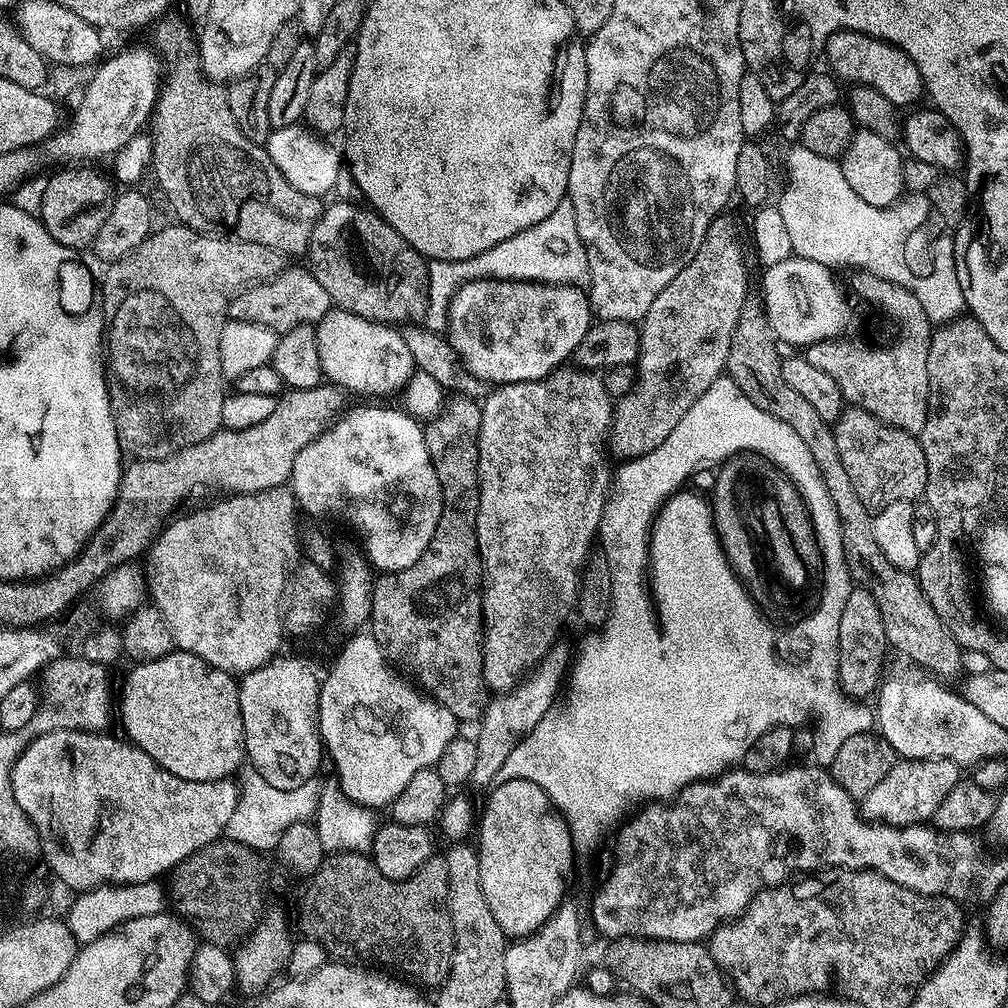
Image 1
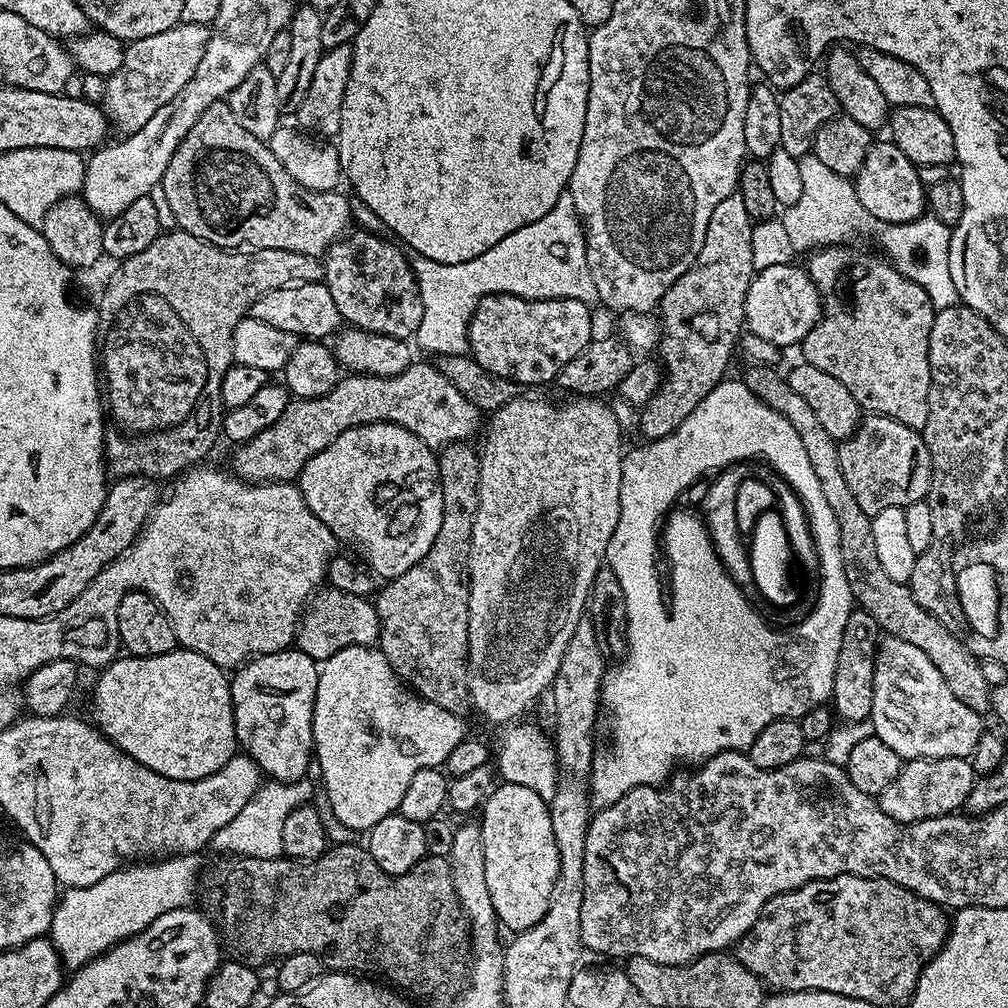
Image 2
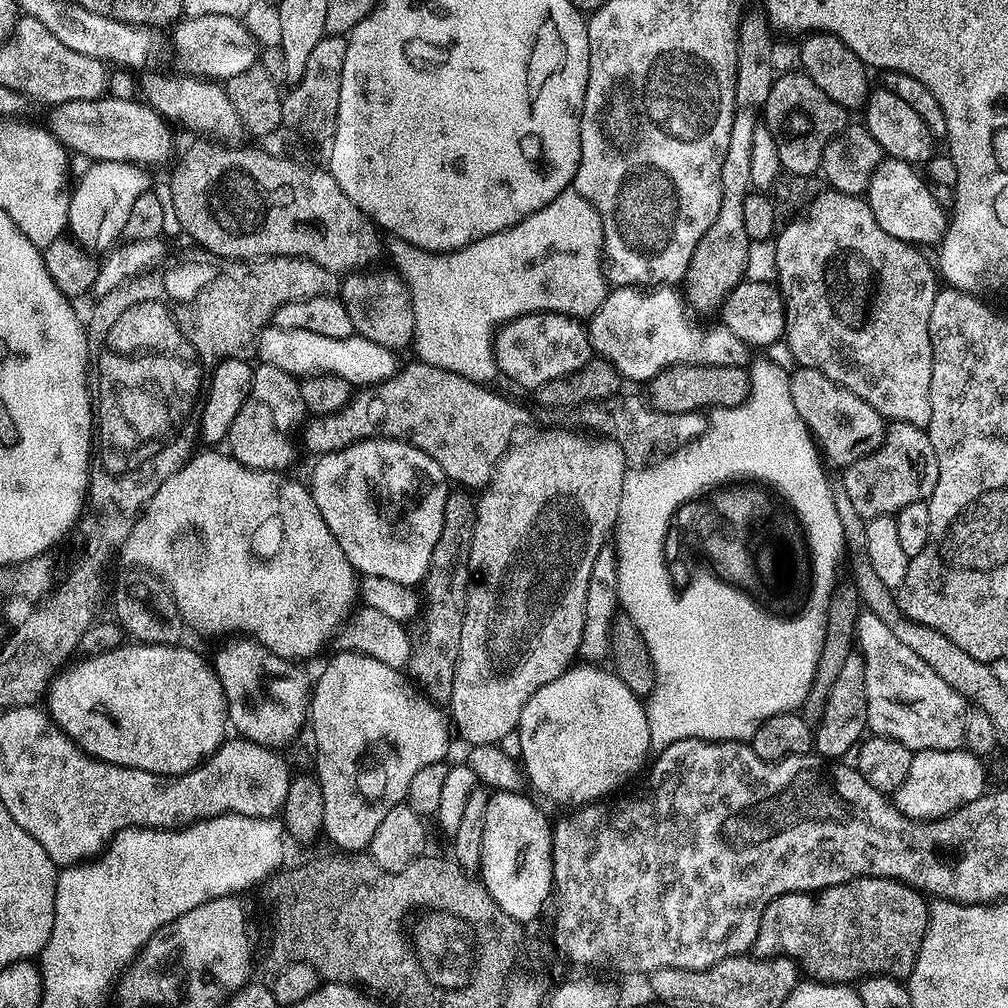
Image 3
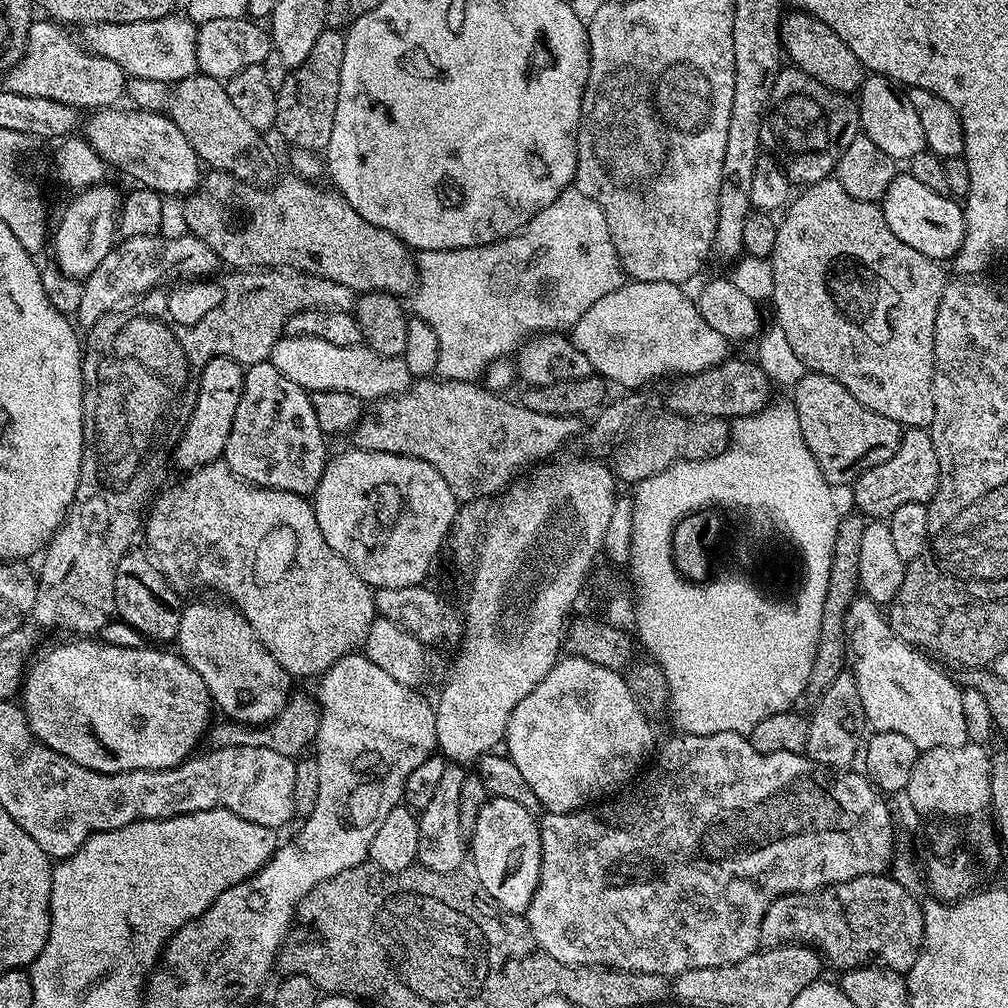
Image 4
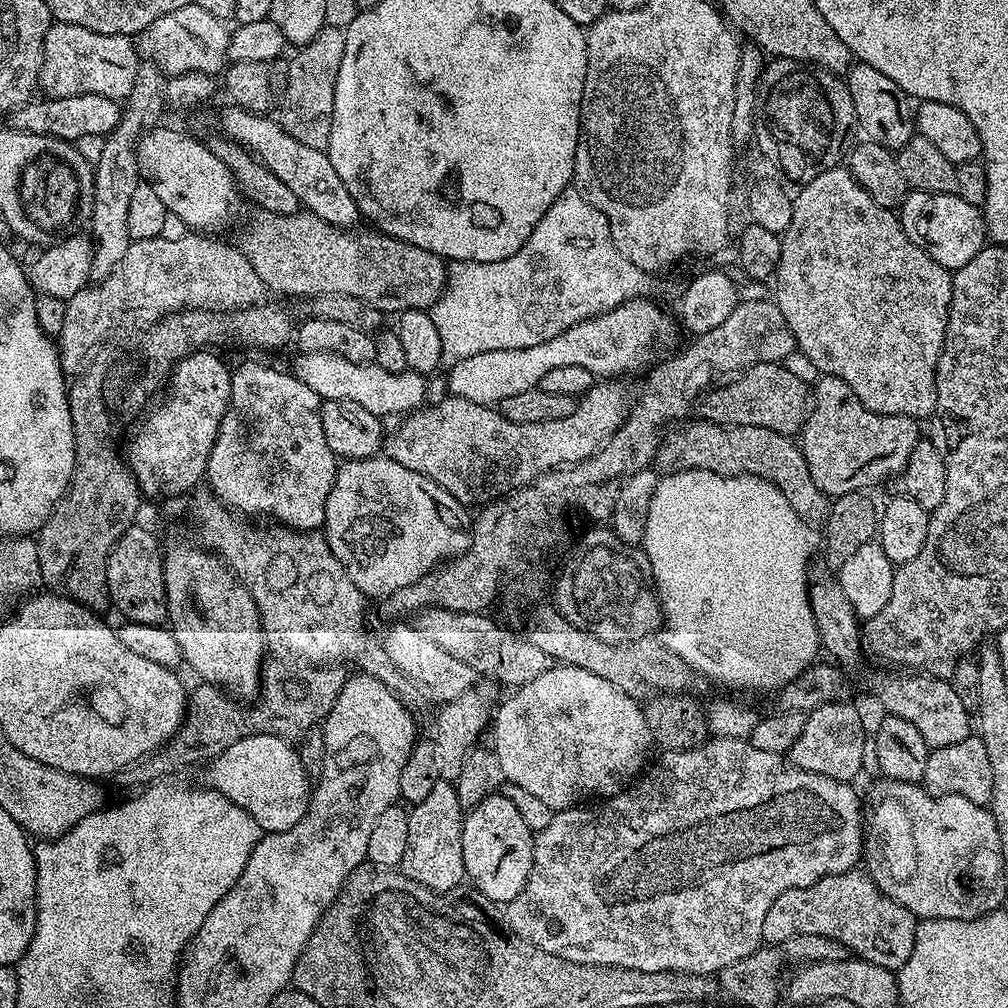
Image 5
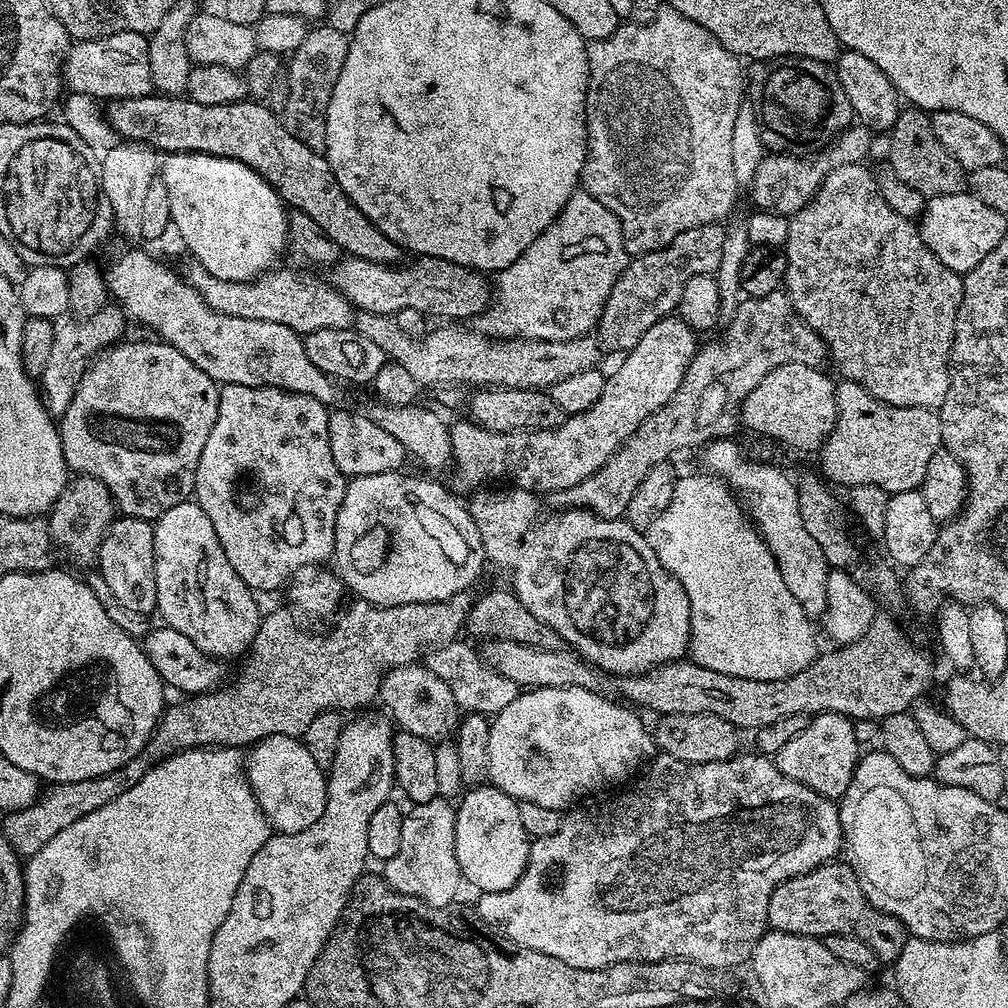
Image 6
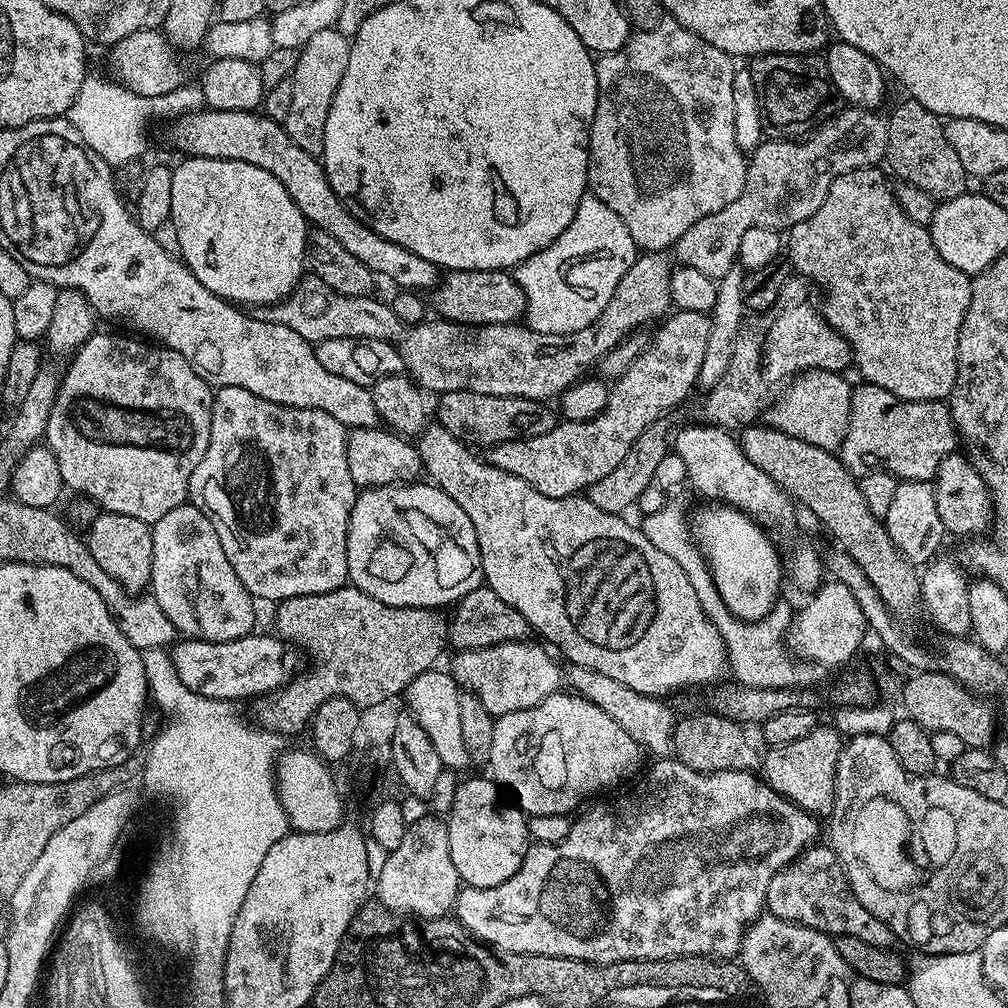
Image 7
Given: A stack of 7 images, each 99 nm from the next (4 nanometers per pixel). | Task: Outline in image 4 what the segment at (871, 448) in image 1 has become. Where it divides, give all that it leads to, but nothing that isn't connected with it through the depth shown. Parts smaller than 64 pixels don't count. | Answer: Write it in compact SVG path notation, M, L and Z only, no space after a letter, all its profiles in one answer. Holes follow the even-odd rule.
M909 428L900 437L900 445L886 462L870 466L851 485L852 500L856 503L855 511L865 518L887 518L898 506L906 502L928 504L940 481L938 454L934 454L934 442L931 431L922 428Z

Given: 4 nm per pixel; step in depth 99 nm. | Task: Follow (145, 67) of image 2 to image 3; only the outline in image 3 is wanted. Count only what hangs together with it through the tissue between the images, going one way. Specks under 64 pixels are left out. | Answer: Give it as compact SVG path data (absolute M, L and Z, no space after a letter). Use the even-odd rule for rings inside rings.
M202 14L181 19L171 31L172 48L176 51L177 62L185 68L183 71L189 77L227 82L234 74L242 74L242 70L257 63L258 43L240 24L243 23L237 17L226 14Z

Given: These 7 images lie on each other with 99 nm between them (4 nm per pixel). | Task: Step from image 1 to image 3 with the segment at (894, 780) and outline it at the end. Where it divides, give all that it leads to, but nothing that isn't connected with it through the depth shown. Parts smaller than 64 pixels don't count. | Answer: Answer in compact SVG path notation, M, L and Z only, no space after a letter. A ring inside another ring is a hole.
M963 747L916 752L906 779L891 793L890 799L906 818L917 822L940 820L984 795L984 764L981 757Z

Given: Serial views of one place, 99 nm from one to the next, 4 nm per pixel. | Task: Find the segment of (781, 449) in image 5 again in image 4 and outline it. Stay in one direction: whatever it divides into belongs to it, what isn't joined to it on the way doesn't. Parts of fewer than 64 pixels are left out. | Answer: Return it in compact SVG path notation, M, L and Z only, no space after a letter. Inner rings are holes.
M661 410L638 421L633 421L626 442L626 450L614 463L614 472L619 481L637 484L646 478L660 474L679 460L704 460L727 447L731 439L729 421L706 416L691 417L674 415L673 412Z

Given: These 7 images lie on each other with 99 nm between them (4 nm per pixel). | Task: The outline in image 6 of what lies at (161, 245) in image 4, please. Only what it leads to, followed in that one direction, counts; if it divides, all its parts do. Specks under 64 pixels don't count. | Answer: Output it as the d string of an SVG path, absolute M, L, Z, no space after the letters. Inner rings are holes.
M193 263L192 269L186 272L186 279L202 294L206 301L215 312L230 314L234 318L254 318L255 321L278 322L279 325L290 326L295 332L305 336L314 330L320 329L342 329L349 327L354 320L354 309L350 301L335 287L324 281L308 276L304 278L294 270L275 269L264 273L263 276L246 282L226 282L222 278L214 278L205 270L201 264ZM105 306L83 318L68 319L60 318L55 321L54 347L50 350L50 359L46 361L46 370L42 370L38 377L40 400L49 414L64 412L66 406L70 406L70 398L74 398L74 390L89 364L103 349L125 339L126 317L123 308L119 306Z

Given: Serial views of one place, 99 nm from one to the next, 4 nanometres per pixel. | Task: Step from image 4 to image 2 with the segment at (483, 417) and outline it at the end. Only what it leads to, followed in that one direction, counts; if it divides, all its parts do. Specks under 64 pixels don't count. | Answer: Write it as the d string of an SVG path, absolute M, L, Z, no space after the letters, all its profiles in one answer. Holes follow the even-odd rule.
M412 362L408 368L392 377L348 374L339 380L334 390L330 390L330 394L322 394L322 398L293 399L286 406L286 410L282 410L282 418L278 418L272 426L266 426L266 430L262 430L260 434L254 434L254 438L250 438L246 443L235 445L236 453L232 456L230 468L235 475L248 481L249 484L292 482L299 477L306 462L314 458L314 454L326 450L326 446L330 446L330 442L334 442L338 434L346 434L346 430L354 426L397 424L410 430L410 434L418 437L427 448L439 450L448 444L471 441L473 439L471 436L479 428L481 431L482 420L480 424L480 419L482 419L480 409L475 408L466 398L462 398L462 390L458 390L458 386L450 382L450 378L442 375L436 369L435 363Z

